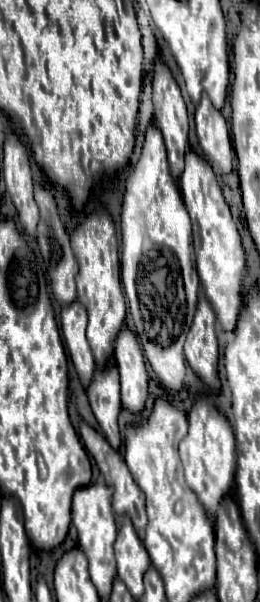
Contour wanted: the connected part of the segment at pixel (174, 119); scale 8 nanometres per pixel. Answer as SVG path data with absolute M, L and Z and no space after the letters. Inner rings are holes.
M155 61L155 73L153 73L153 107L155 107L153 123L163 133L163 139L165 139L169 171L171 171L171 175L175 179L179 179L179 175L183 173L183 157L185 157L185 151L187 151L187 131L189 131L187 107L185 107L181 89L175 83L169 67L165 63L161 63L161 61Z

